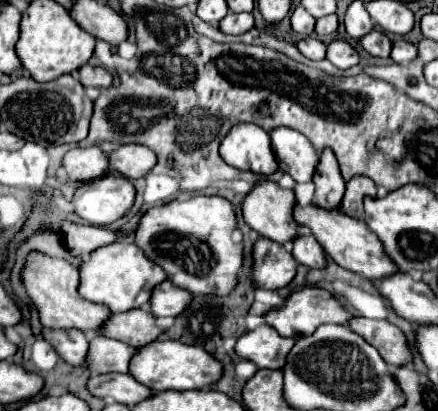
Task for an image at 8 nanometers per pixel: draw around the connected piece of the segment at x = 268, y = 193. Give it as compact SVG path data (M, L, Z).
M260 179L254 183L254 187L242 199L242 217L262 237L272 239L276 243L286 243L298 235L298 223L292 217L294 201L296 199L294 199L292 189L282 189L278 183L274 183L270 179Z

